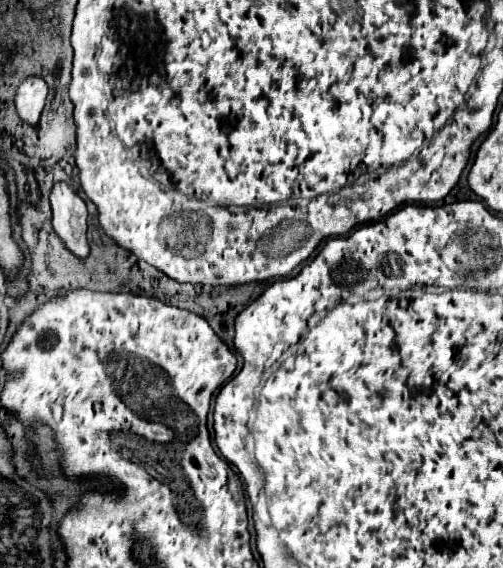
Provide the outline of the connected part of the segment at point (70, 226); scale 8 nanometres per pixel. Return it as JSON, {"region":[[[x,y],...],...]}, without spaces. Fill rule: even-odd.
{"region":[[[57,182],[51,188],[51,208],[53,208],[53,228],[65,246],[79,258],[89,254],[87,232],[87,206],[85,202],[65,184]]]}

